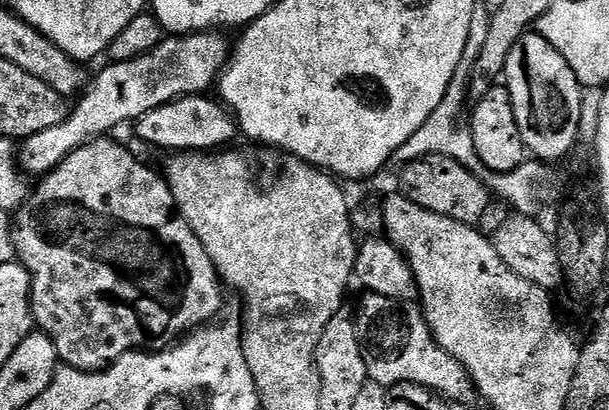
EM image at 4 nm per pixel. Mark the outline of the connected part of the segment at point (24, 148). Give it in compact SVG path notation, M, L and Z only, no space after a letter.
M216 30L206 32L193 32L191 34L172 34L161 40L152 52L142 54L142 58L134 58L130 62L109 63L109 68L101 70L97 76L91 77L86 91L75 101L74 107L69 111L68 117L58 126L50 126L46 130L38 130L38 134L23 137L18 144L18 159L21 172L32 178L43 178L54 171L65 158L82 145L89 144L94 138L103 137L111 128L119 124L134 122L142 118L142 114L150 114L158 106L177 100L180 96L194 96L209 91L208 87L217 83L218 77L228 63L230 55L230 40L227 35Z

